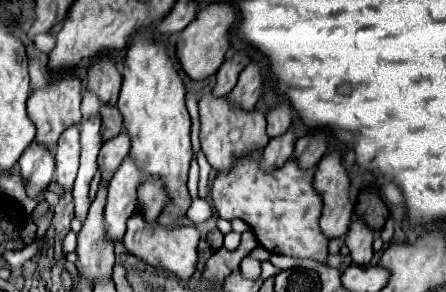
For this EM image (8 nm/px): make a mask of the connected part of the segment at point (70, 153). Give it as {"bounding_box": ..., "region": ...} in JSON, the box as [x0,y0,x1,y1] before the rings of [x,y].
{"bounding_box":[54,126,80,190],"region":[[[76,126],[68,128],[60,140],[58,148],[54,152],[56,158],[56,182],[64,190],[72,190],[76,172],[78,172],[78,156],[80,156],[80,132]]]}

